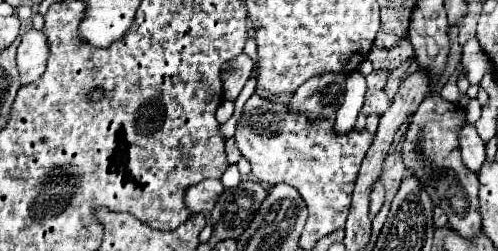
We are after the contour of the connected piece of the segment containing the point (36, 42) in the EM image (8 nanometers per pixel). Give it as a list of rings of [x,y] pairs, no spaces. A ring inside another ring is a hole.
[[[28,30],[22,36],[22,42],[20,42],[18,54],[16,54],[22,84],[38,80],[44,74],[48,54],[50,54],[48,38],[42,30]]]

